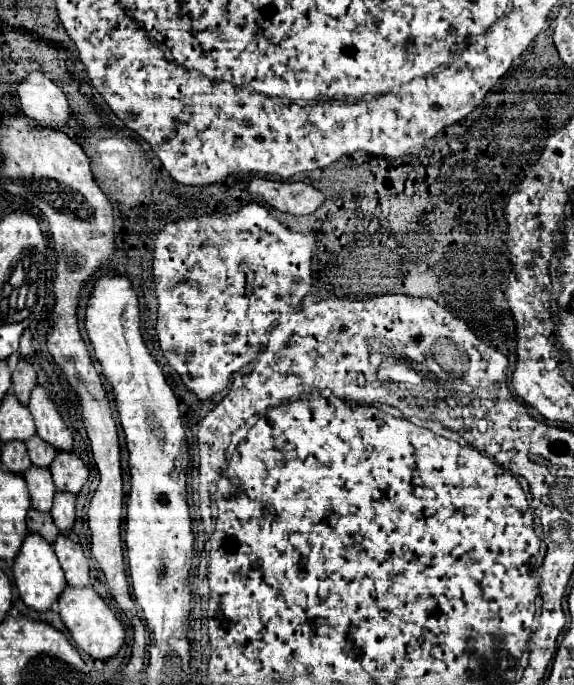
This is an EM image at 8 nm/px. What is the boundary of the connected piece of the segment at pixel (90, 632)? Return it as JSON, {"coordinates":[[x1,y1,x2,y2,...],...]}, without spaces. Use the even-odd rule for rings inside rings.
{"coordinates":[[66,586,58,598,58,610,60,610,60,618,66,624,66,628,70,630,74,642,86,650,92,658,100,658,106,660,110,656,114,656,120,646,124,644,124,628,120,624,120,620,114,616,114,612,110,612,108,604,102,600,102,596,92,588,74,588,74,586]]}

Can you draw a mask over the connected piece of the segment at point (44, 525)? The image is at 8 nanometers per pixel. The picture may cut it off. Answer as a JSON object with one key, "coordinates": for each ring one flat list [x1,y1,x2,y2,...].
{"coordinates":[[34,508,28,510,28,530,42,534,50,544,56,540,56,534,58,534,58,528,56,528,50,512,34,510]]}

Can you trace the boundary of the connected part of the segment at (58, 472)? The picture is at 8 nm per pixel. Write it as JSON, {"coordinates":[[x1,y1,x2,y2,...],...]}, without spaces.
{"coordinates":[[58,450,50,464,50,472,56,490,68,490,72,494,78,494,88,478,88,466,74,450]]}

